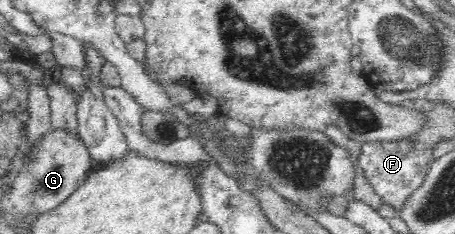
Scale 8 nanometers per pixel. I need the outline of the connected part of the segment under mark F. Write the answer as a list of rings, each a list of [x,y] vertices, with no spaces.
[[[405,140],[397,142],[369,142],[363,143],[358,157],[359,168],[371,184],[374,192],[378,194],[385,205],[393,206],[397,215],[401,212],[407,197],[423,182],[425,173],[430,164],[435,160],[433,151],[425,147],[411,149],[411,145]]]

